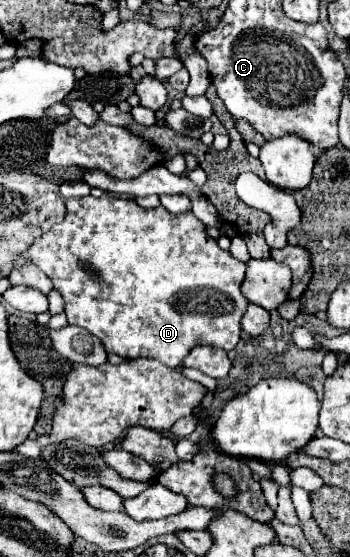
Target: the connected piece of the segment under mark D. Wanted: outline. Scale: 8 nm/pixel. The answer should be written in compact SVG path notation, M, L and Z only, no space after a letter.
M104 192L100 198L94 196L84 196L84 198L68 198L66 200L66 218L52 226L44 236L40 236L32 248L24 254L20 254L20 258L16 260L16 268L18 264L22 264L28 256L46 272L46 276L52 280L54 288L60 290L62 298L64 298L64 312L68 316L68 322L74 326L80 326L84 330L88 330L92 336L96 336L108 354L118 354L122 358L134 360L134 358L156 358L162 364L170 366L170 368L178 368L182 366L182 360L186 358L186 354L198 346L198 344L208 344L208 346L216 346L222 350L232 350L236 348L236 344L240 342L240 334L242 334L242 316L248 308L248 300L242 294L242 282L246 278L246 264L232 258L230 252L220 250L220 246L216 244L216 240L206 236L206 228L204 224L200 224L200 220L196 220L196 216L192 212L188 214L170 214L166 212L162 206L158 208L140 208L134 200L124 200L124 198L114 198L112 194Z

